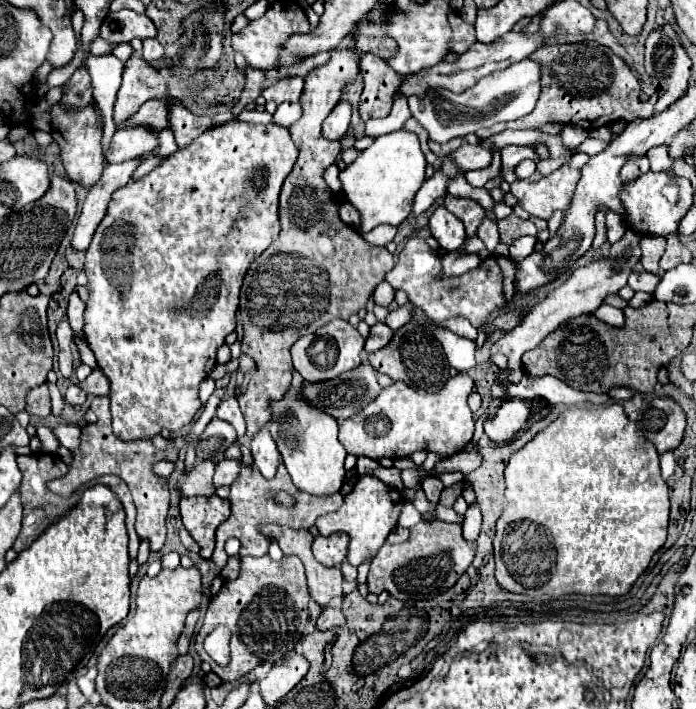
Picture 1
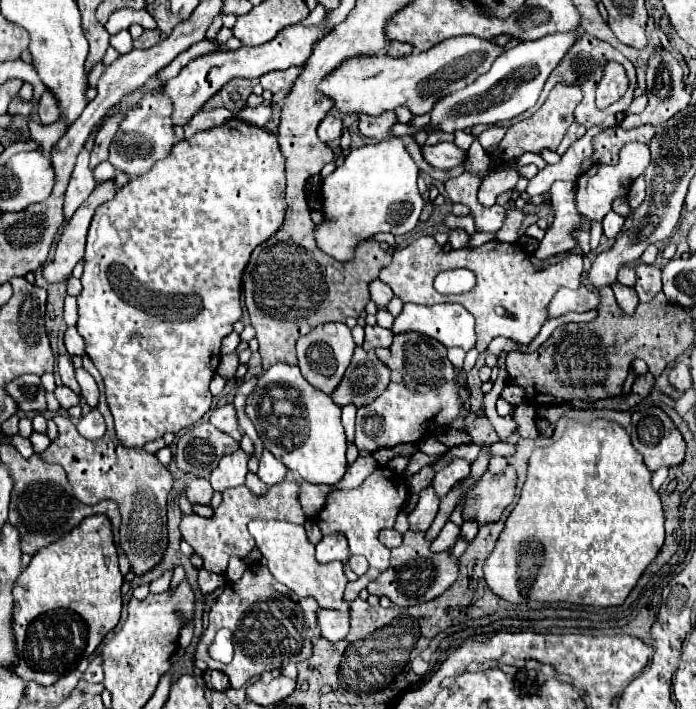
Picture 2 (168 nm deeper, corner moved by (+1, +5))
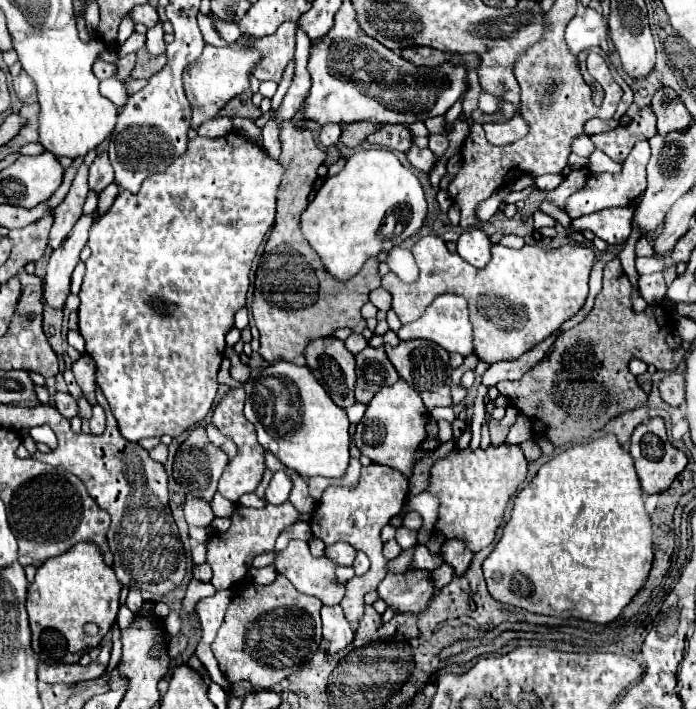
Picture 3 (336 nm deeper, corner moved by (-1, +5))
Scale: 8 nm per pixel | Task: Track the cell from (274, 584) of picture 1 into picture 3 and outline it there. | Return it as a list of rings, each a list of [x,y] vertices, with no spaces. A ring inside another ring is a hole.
[[[280,574],[266,586],[250,582],[240,596],[232,598],[218,636],[210,646],[226,680],[232,684],[248,680],[262,688],[272,688],[306,666],[322,640],[320,608],[322,602],[318,598],[298,594],[290,580]]]

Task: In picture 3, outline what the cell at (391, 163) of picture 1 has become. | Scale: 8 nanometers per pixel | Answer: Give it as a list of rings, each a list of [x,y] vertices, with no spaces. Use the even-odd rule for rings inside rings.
[[[370,148],[352,154],[346,166],[336,176],[330,176],[324,182],[324,186],[316,192],[314,200],[304,210],[300,224],[304,238],[318,252],[326,270],[334,278],[344,282],[352,278],[370,256],[376,256],[384,248],[390,250],[394,246],[400,246],[422,226],[424,218],[426,218],[426,200],[416,174],[408,166],[404,166],[394,152],[384,148]]]

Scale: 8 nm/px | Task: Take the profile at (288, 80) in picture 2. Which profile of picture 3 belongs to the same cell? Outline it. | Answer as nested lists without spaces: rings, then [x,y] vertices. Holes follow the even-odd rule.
[[[284,22],[276,34],[266,36],[266,38],[248,38],[248,42],[254,42],[266,58],[262,60],[262,66],[254,70],[254,76],[264,82],[264,80],[274,80],[280,82],[286,64],[294,58],[294,34],[296,34],[296,24],[294,22]]]

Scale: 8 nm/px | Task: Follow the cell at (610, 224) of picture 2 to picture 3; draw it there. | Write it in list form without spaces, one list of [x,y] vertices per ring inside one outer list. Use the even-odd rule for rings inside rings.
[[[634,206],[606,208],[596,214],[574,218],[571,226],[578,232],[590,230],[608,244],[622,244],[632,232],[632,214]]]

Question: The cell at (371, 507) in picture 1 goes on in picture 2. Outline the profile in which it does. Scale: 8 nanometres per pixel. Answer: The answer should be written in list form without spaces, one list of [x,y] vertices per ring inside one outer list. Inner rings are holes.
[[[376,468],[360,488],[354,490],[340,490],[340,492],[330,492],[323,510],[320,511],[317,517],[317,525],[320,532],[324,536],[334,534],[334,532],[342,532],[348,538],[350,544],[350,552],[352,554],[362,554],[366,556],[370,568],[364,576],[360,576],[354,582],[348,582],[346,592],[344,592],[344,600],[352,602],[358,598],[360,590],[364,590],[376,576],[380,576],[390,562],[390,550],[380,544],[378,540],[378,532],[382,528],[392,528],[394,520],[398,516],[398,512],[402,510],[402,504],[406,500],[408,494],[408,486],[402,474],[394,472],[394,470],[386,470],[386,468]]]

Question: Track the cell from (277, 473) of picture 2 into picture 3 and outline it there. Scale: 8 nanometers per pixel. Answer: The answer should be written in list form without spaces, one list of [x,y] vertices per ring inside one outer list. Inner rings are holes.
[[[278,470],[278,472],[274,472],[274,476],[272,476],[272,480],[266,488],[266,500],[272,502],[272,504],[286,502],[288,494],[290,494],[290,488],[292,488],[292,480],[290,480],[288,472]]]

